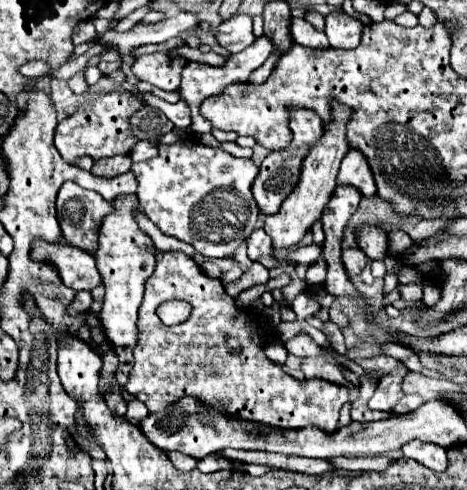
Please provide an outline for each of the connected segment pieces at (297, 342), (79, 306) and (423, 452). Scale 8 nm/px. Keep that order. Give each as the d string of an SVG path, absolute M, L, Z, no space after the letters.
M299 334L285 343L289 353L300 357L325 356L319 345L307 334Z
M85 291L85 293L77 293L71 307L73 307L73 311L87 311L91 307L91 303L93 303L93 295L91 295L91 291Z
M409 441L407 445L401 447L401 451L403 451L403 457L415 459L433 471L443 471L447 467L445 449L441 449L441 445L423 443L423 441Z

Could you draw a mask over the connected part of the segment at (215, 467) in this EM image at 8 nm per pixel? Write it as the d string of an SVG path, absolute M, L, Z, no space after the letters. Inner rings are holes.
M207 455L205 459L201 459L197 463L197 469L203 473L213 473L213 471L221 471L221 469L231 469L229 459L221 457L221 455Z

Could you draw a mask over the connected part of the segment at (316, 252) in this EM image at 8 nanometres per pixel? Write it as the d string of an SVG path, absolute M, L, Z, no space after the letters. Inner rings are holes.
M316 244L303 246L289 253L285 259L295 264L310 264L318 259L322 253L322 249L322 246Z

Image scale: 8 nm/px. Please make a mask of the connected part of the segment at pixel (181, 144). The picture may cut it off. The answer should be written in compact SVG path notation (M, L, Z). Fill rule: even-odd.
M187 135L173 145L159 145L159 155L143 161L133 163L131 171L137 179L137 199L143 213L165 233L177 237L179 241L191 243L197 253L205 257L229 257L235 249L249 239L255 229L259 207L253 199L251 185L259 173L253 159L237 159L231 153L203 145L195 135Z

